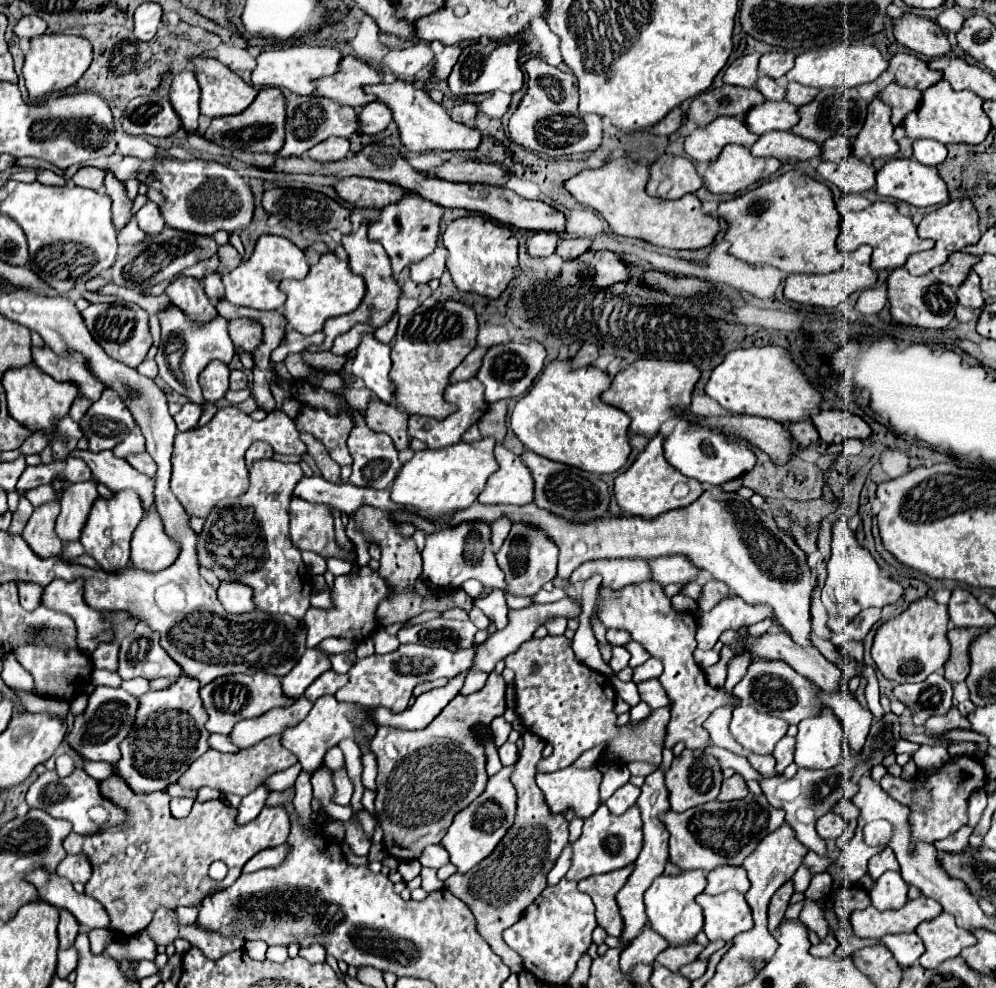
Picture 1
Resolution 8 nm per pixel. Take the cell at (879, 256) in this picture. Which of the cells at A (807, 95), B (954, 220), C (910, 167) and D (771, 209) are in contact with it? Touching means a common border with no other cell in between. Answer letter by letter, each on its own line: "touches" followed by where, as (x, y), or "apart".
A: apart
B: touches (920, 251)
C: touches (885, 199)
D: touches (838, 245)

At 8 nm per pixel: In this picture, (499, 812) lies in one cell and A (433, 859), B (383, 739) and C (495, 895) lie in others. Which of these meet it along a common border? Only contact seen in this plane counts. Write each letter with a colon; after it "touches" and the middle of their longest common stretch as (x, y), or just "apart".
A: touches (446, 850)
B: touches (463, 809)
C: touches (506, 833)

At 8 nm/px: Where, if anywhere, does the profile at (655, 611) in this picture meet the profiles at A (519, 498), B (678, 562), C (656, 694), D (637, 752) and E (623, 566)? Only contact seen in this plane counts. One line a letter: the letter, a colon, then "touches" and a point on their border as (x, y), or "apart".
A: apart
B: touches (658, 582)
C: touches (665, 691)
D: touches (665, 728)
E: touches (626, 585)

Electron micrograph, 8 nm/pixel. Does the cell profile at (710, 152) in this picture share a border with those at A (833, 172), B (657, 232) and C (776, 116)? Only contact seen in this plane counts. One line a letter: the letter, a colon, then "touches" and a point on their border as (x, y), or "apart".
A: apart
B: apart
C: touches (749, 128)

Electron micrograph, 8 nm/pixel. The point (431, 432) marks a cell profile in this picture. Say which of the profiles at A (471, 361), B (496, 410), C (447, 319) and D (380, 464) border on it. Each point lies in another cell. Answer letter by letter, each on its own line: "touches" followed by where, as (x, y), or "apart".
A: touches (462, 380)
B: touches (483, 414)
C: touches (445, 401)
D: apart

